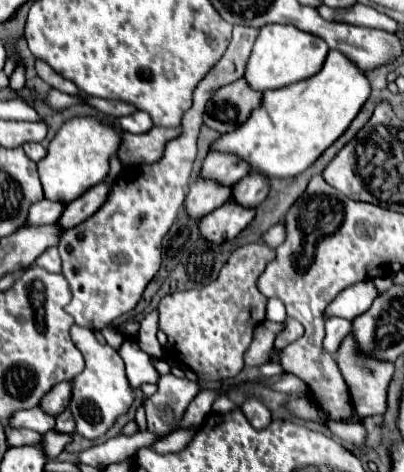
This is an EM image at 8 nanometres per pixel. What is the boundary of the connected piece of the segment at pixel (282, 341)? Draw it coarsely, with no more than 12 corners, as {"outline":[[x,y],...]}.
{"outline":[[292,317],[276,335],[274,347],[280,351],[304,335],[304,327]]}

